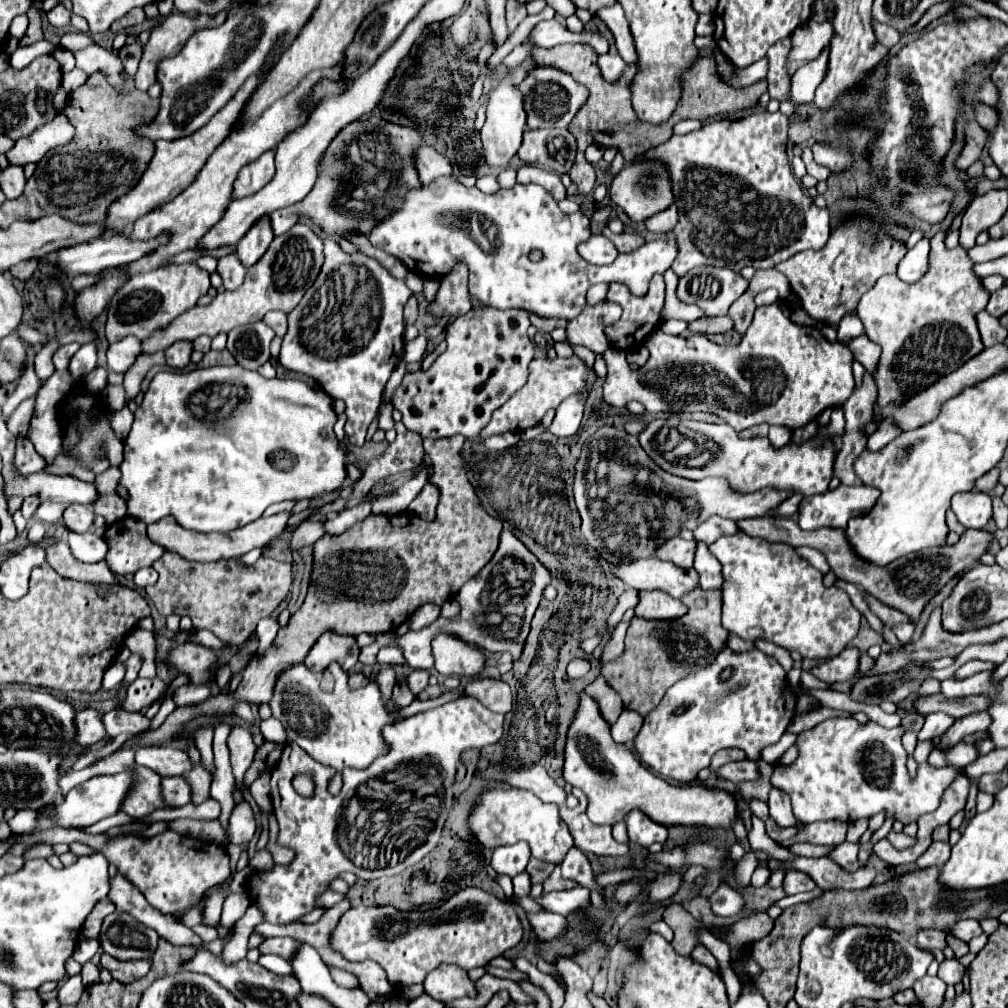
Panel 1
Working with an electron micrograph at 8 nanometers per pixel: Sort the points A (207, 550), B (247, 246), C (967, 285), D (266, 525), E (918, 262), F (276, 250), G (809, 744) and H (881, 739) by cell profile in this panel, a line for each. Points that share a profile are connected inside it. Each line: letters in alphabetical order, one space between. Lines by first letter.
A D
B
C
E
F
G H

